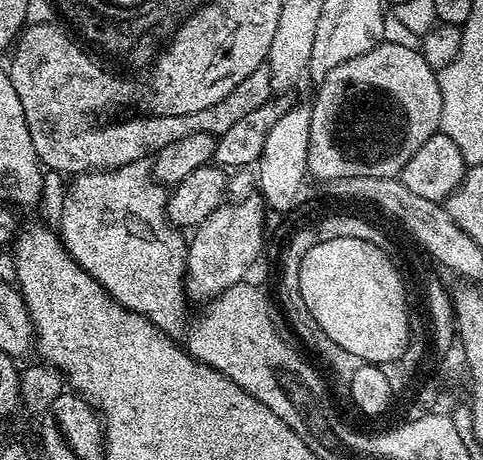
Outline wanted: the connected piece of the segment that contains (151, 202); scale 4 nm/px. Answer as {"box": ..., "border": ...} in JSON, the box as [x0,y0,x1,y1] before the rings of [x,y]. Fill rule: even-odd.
{"box":[60,160,188,338],"border":[[[145,160],[134,161],[119,169],[79,173],[66,186],[60,236],[74,262],[84,267],[92,279],[99,281],[110,296],[130,312],[149,317],[169,337],[177,338],[178,333],[186,329],[186,317],[182,312],[188,302],[184,284],[188,241],[166,216],[167,196],[167,186],[155,181],[151,166]]]}

